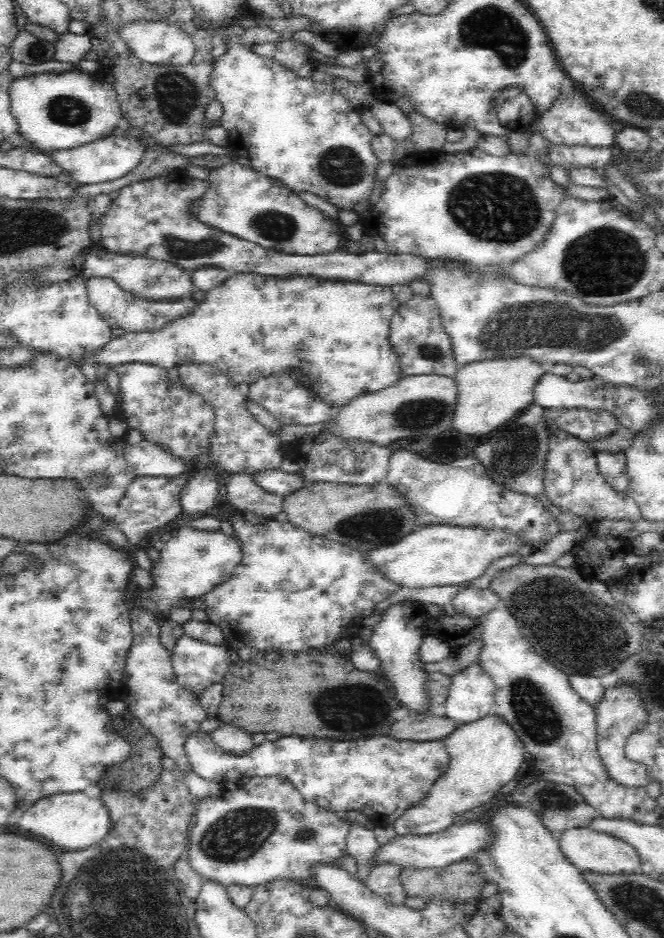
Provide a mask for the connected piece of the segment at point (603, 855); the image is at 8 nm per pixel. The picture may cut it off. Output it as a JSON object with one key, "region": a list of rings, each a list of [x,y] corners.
{"region":[[[585,827],[566,831],[559,844],[567,860],[581,872],[592,870],[592,872],[602,872],[602,874],[633,874],[636,869],[641,868],[640,855],[630,844]]]}

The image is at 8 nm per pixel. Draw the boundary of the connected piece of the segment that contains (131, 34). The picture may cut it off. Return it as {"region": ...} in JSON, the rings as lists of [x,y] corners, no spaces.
{"region":[[[163,20],[126,23],[120,36],[133,56],[145,63],[184,66],[195,55],[190,35]]]}

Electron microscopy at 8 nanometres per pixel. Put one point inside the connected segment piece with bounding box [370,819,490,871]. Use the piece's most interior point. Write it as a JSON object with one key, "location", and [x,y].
{"location":[458,843]}

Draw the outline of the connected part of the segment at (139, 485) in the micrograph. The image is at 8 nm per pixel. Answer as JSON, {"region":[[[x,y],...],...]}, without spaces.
{"region":[[[182,471],[173,477],[136,477],[134,482],[128,486],[124,498],[121,498],[114,521],[118,528],[126,535],[131,544],[141,545],[145,543],[148,532],[154,532],[172,520],[178,518],[181,508],[178,502],[180,492],[188,484],[191,475]]]}

